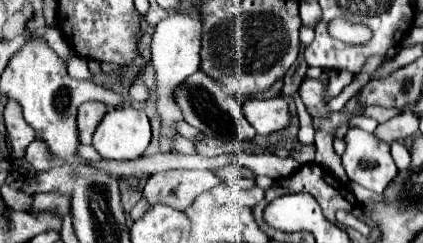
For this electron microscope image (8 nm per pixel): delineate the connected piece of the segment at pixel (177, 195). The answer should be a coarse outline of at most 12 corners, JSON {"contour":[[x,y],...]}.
{"contour":[[167,170],[147,178],[143,196],[185,210],[221,184],[211,170]]}

